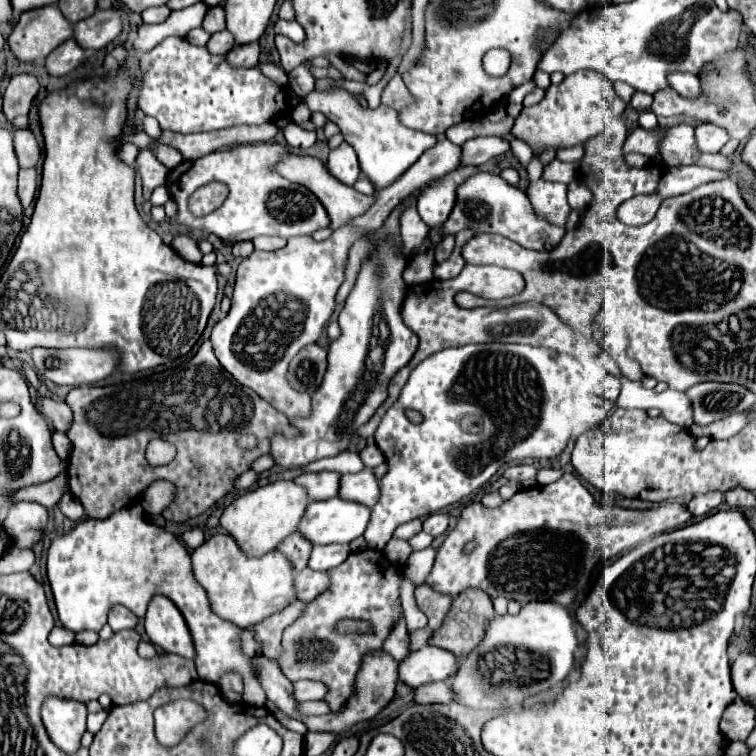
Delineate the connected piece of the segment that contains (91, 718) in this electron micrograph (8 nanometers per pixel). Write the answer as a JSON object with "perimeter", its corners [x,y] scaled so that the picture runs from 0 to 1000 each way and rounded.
{"perimeter":[[[134,939],[127,943],[118,943],[115,947],[115,966],[127,971],[135,962],[136,956],[143,948],[140,939]]]}

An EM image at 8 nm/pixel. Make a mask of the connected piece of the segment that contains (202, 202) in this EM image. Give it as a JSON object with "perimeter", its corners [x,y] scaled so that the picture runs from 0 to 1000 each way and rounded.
{"perimeter":[[[274,243],[269,249],[263,249],[253,262],[250,262],[250,280],[258,286],[258,288],[266,288],[266,286],[274,286],[279,283],[282,278],[287,278],[295,265],[300,262],[300,246],[298,243]]]}

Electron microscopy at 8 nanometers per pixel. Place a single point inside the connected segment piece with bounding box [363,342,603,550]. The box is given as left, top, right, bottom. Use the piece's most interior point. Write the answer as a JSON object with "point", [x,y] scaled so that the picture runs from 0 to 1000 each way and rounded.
{"point":[639,534]}

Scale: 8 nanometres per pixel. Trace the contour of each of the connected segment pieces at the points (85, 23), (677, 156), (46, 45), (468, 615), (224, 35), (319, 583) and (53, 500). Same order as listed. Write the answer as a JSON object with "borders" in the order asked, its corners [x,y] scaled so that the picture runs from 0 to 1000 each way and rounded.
{"borders":[[[[128,13],[115,26],[107,26],[99,32],[99,53],[110,58],[110,63],[139,63],[144,56],[149,56],[163,40],[163,26],[157,13]]],[[[893,164],[893,167],[869,167],[874,172],[872,204],[882,220],[890,217],[927,217],[948,225],[964,225],[964,212],[954,204],[927,204],[919,196],[917,167]]],[[[62,5],[30,16],[9,56],[15,69],[28,82],[44,82],[49,77],[65,74],[94,48],[94,29],[83,21],[83,16],[78,16],[75,5]]],[[[631,778],[628,780],[618,780],[618,783],[610,783],[599,802],[597,802],[597,810],[591,812],[586,828],[581,831],[581,836],[575,836],[575,841],[570,844],[570,852],[573,854],[581,854],[581,857],[589,857],[604,868],[618,868],[623,860],[628,860],[636,847],[642,844],[642,833],[644,833],[644,825],[655,817],[655,807],[652,807],[652,794],[642,786],[642,783],[634,783]]],[[[303,40],[284,42],[284,45],[279,48],[279,53],[274,56],[276,69],[284,69],[284,71],[300,71],[308,61],[311,61],[311,48],[308,48]]],[[[403,751],[403,754],[398,754],[393,759],[393,767],[390,767],[393,791],[411,796],[422,786],[427,786],[435,778],[435,772],[438,772],[438,767],[435,767],[435,759],[433,757],[422,757],[422,754]]],[[[78,627],[67,638],[60,638],[60,640],[52,640],[52,643],[38,643],[33,648],[20,651],[20,659],[22,659],[22,664],[25,661],[38,661],[38,664],[49,664],[60,672],[73,672],[78,667],[81,656],[89,648],[91,648],[89,627]]]]}

